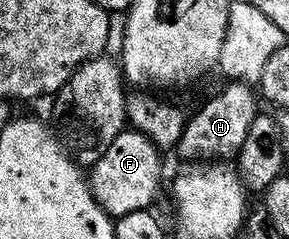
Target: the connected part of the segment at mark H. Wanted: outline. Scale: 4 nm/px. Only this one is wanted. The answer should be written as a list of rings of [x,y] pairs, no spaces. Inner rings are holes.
[[[234,80],[224,83],[224,86],[195,115],[192,113],[183,125],[177,147],[177,153],[187,158],[183,160],[231,160],[238,155],[241,143],[245,141],[249,127],[253,124],[255,115],[260,113],[261,106],[257,101],[256,91],[248,83]]]

